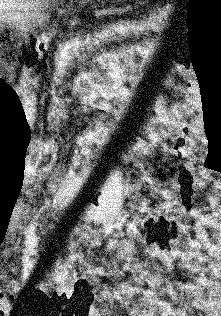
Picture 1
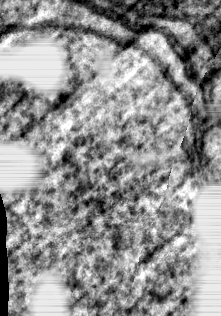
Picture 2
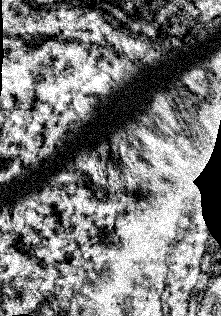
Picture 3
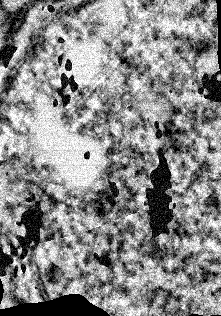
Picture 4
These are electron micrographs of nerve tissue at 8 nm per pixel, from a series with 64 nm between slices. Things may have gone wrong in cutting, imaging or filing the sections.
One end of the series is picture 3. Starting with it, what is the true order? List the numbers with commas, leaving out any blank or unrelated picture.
3, 1, 2, 4

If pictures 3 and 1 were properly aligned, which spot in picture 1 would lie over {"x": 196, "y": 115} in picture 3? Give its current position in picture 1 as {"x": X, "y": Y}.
{"x": 58, "y": 157}

